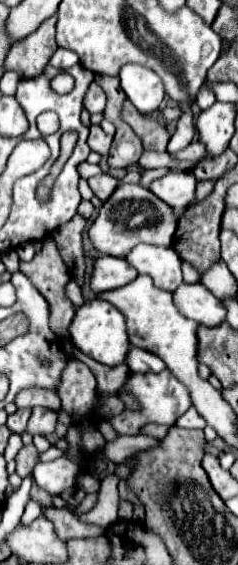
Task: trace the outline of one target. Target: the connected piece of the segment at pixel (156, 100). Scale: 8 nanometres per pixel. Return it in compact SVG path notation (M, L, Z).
M128 63L120 69L118 77L122 91L140 113L150 115L160 107L166 91L162 79L152 69L146 69L144 65Z

